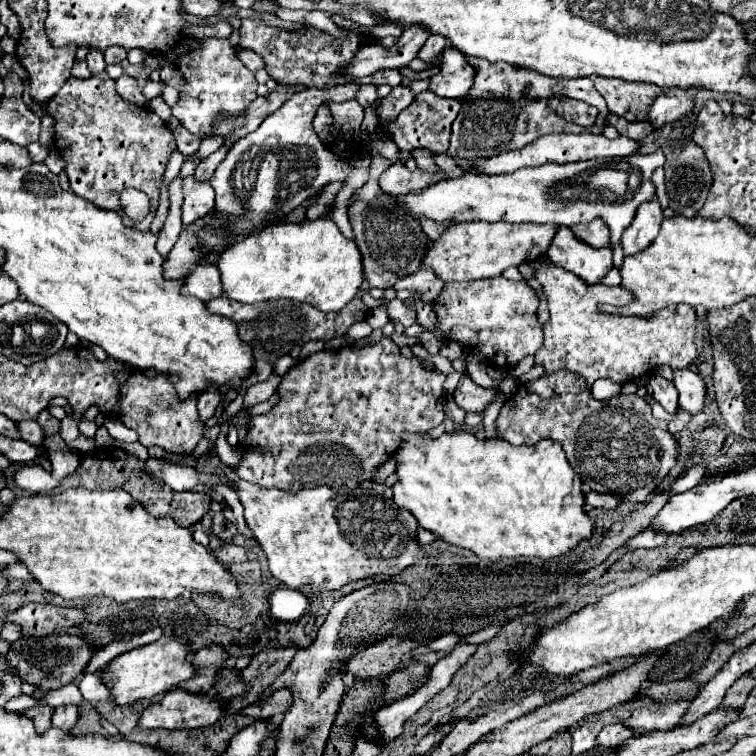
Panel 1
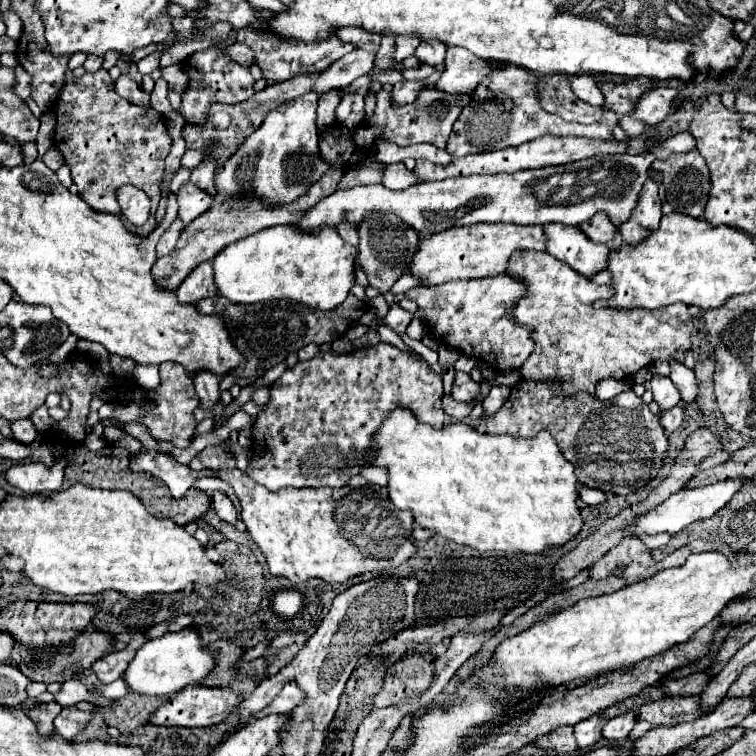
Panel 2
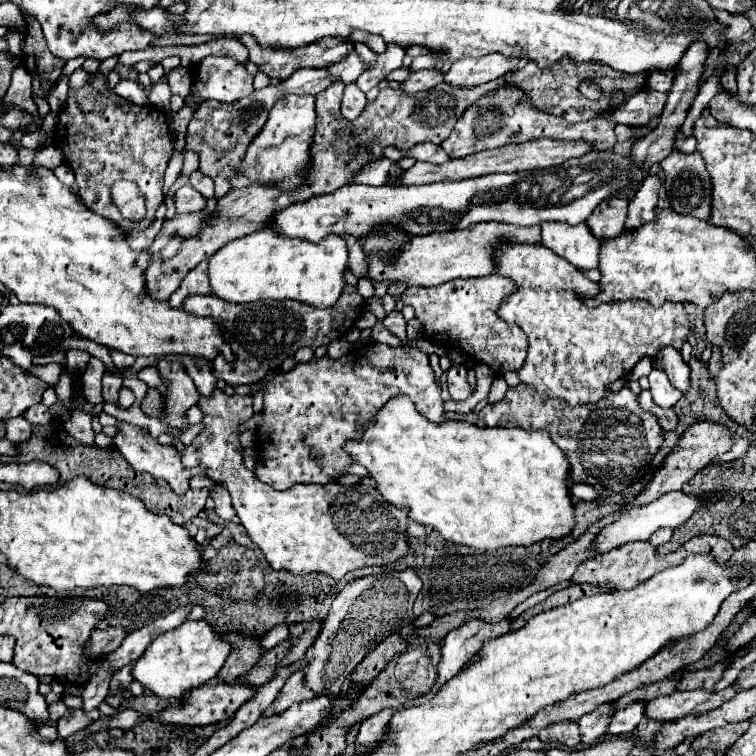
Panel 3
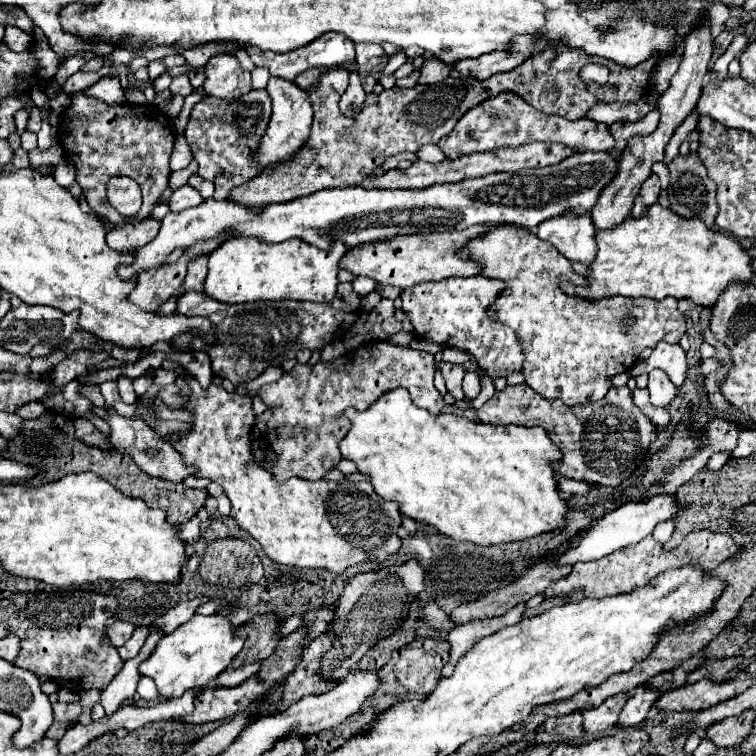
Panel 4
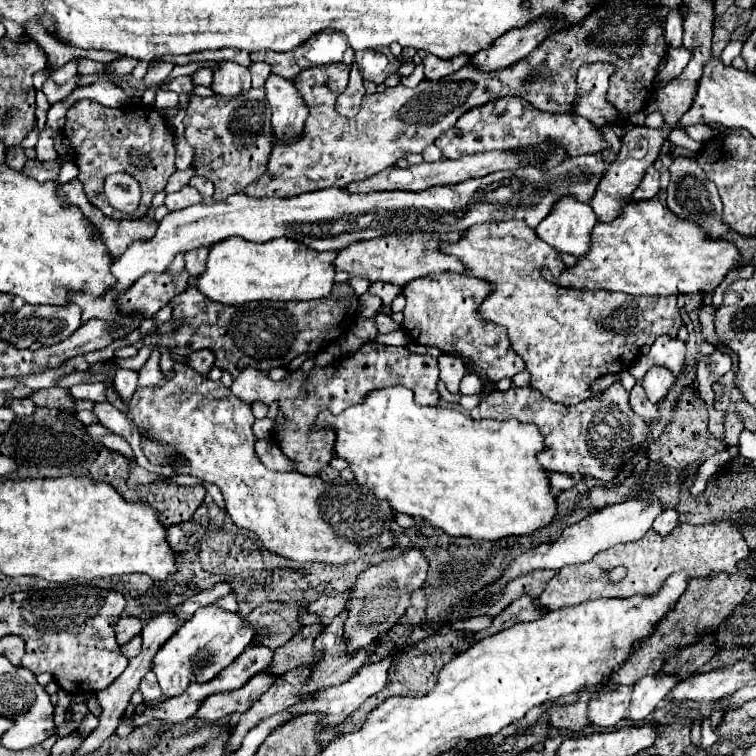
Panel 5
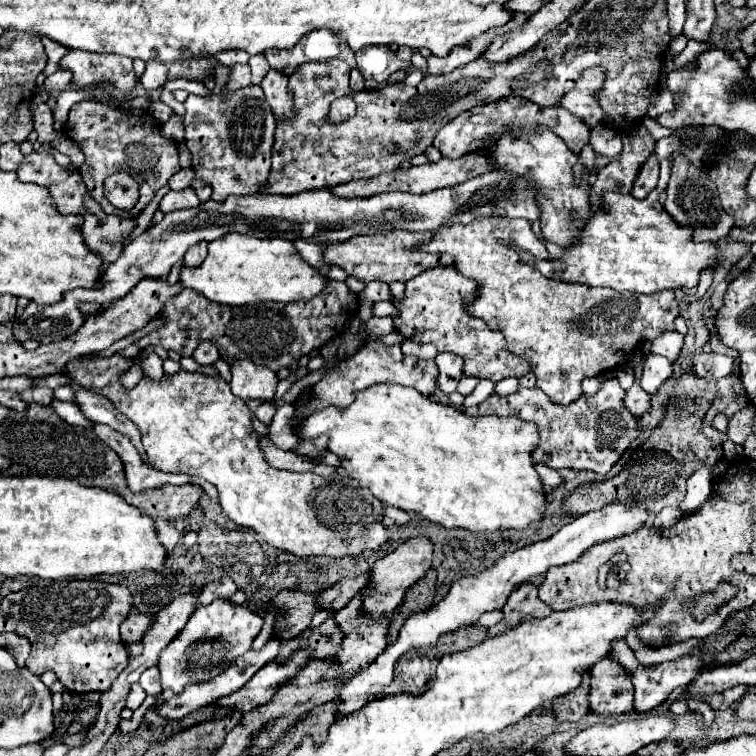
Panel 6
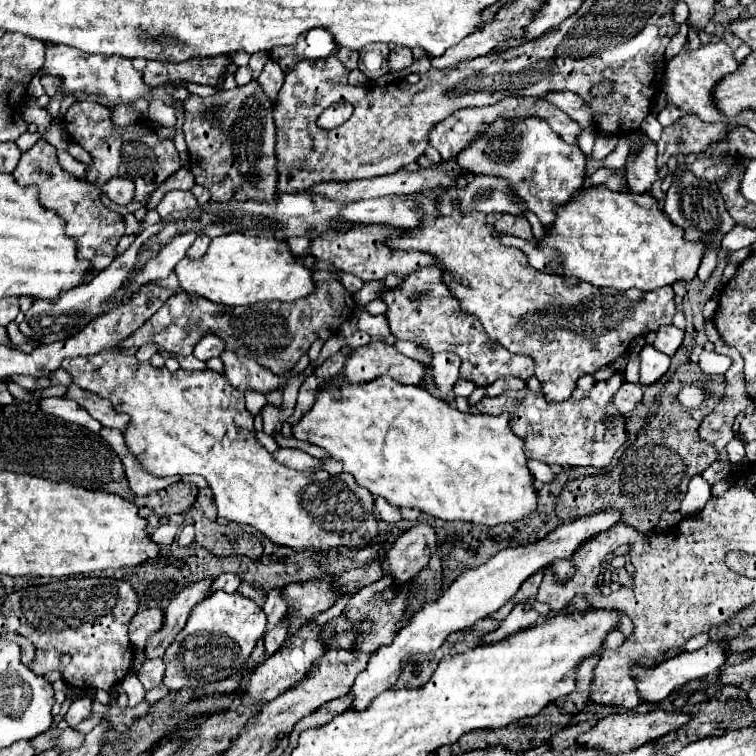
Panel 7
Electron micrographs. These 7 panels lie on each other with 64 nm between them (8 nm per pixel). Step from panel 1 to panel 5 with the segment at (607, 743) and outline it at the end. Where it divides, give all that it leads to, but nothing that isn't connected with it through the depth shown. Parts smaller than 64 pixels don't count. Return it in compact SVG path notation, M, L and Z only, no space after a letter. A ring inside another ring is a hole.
M644 676L640 684L634 684L630 708L628 708L628 718L632 722L644 720L654 708L666 698L666 694L678 684L678 676Z

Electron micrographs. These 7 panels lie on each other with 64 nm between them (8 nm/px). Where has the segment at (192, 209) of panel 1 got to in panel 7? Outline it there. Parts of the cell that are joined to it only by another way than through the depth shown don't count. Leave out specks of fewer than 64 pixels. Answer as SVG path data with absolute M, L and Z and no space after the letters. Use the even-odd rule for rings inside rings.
M174 190L174 192L166 192L162 202L158 204L158 214L162 218L166 218L168 214L176 212L176 210L186 210L186 208L196 208L198 202L194 198L192 192L180 192L180 190Z

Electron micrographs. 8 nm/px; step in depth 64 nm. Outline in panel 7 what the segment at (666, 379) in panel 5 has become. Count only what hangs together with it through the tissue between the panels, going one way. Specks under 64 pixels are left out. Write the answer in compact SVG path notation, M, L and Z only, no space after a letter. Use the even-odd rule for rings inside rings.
M644 346L640 352L640 384L650 386L658 382L670 370L670 358L662 352L656 352L652 346Z

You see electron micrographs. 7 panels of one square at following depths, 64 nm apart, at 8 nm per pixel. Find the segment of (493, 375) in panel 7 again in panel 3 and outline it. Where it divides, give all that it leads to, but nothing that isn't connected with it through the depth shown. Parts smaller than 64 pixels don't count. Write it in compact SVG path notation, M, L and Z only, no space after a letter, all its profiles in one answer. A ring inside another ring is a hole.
M492 274L486 278L458 278L440 286L420 288L410 286L402 294L402 302L416 310L416 318L424 324L428 338L444 344L446 348L464 350L476 362L490 366L496 374L520 370L528 354L528 338L516 324L506 324L498 316L498 306L506 296L516 290L510 278Z

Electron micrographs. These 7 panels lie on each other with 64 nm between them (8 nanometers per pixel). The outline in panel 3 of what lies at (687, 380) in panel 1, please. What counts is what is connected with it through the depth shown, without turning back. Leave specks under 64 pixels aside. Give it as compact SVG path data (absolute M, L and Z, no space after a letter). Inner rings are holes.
M664 348L664 352L660 356L656 356L656 360L652 360L652 366L664 366L664 372L668 374L670 382L680 392L688 392L688 388L690 388L690 368L682 360L680 352L676 352L674 348Z

